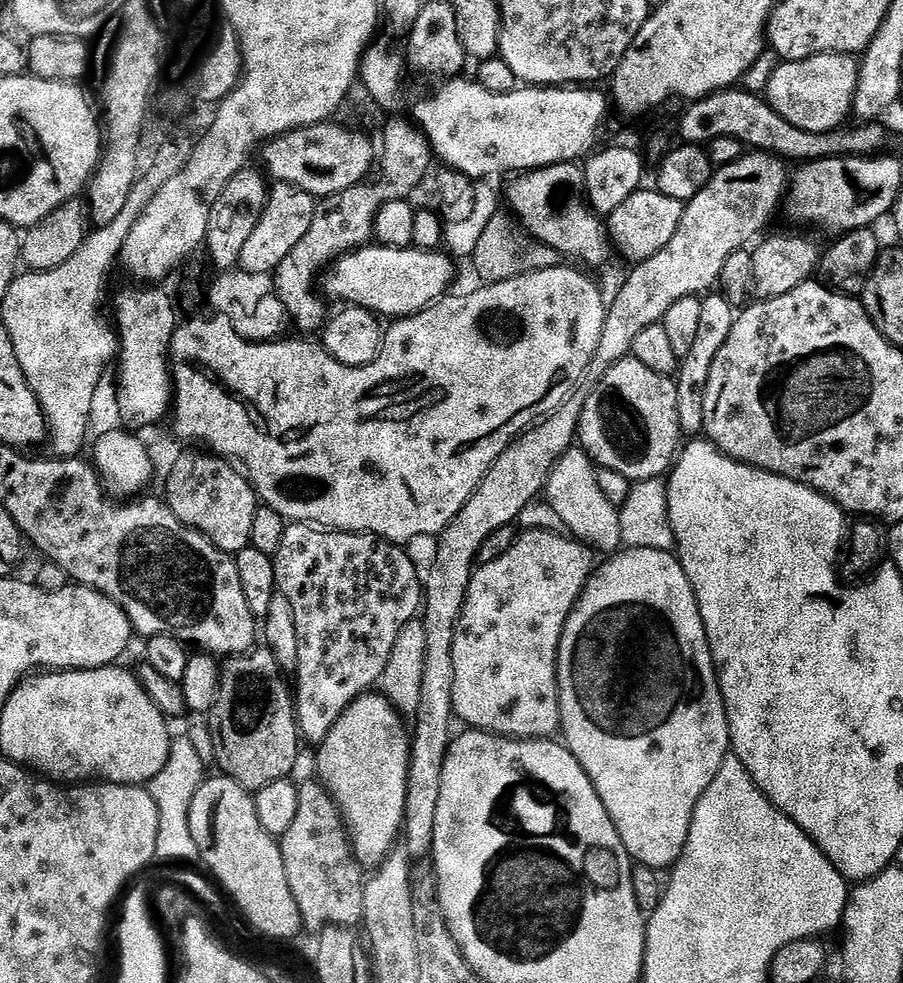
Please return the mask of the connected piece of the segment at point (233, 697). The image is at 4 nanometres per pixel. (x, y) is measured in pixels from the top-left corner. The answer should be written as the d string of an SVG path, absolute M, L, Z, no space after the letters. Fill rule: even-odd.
M253 650L243 656L229 659L222 668L220 699L216 701L216 760L219 771L236 780L242 787L255 794L270 786L270 782L289 779L296 768L296 759L300 756L300 724L296 720L296 701L293 689L284 679L285 673L278 666L271 650Z

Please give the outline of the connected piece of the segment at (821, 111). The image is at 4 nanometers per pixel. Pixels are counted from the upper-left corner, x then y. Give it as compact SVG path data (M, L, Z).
M827 52L805 60L789 60L780 63L768 83L766 99L775 112L782 114L782 118L786 118L786 122L794 126L807 132L832 132L847 121L844 119L847 118L852 103L855 100L857 103L860 87L860 65L857 57L846 52Z

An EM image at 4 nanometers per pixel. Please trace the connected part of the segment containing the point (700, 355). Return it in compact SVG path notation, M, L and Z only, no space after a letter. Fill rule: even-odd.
M708 294L702 299L702 315L694 347L690 350L690 354L686 354L681 359L680 370L674 377L678 390L678 422L680 431L685 437L696 438L703 433L706 422L706 386L710 382L710 366L714 366L714 358L718 358L718 350L726 346L726 338L730 338L730 330L734 330L737 315L737 309L732 308L722 294Z

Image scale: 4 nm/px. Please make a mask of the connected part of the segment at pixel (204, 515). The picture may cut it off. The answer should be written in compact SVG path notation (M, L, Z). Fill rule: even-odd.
M185 450L181 454L178 466L166 480L168 509L178 522L201 532L214 546L218 546L218 550L229 554L241 552L251 545L254 534L254 514L258 507L255 487L233 461L204 452Z

